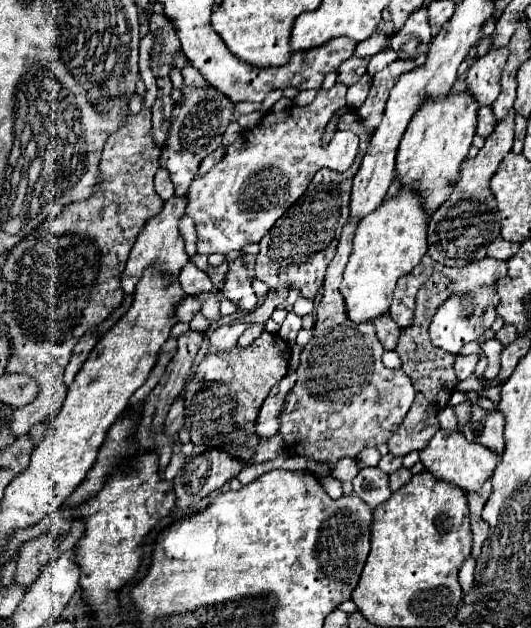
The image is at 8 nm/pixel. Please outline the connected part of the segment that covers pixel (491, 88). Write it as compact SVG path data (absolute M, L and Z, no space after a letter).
M491 49L487 55L477 57L467 71L467 89L479 101L479 105L491 105L499 95L499 79L503 65L509 57L509 49Z

